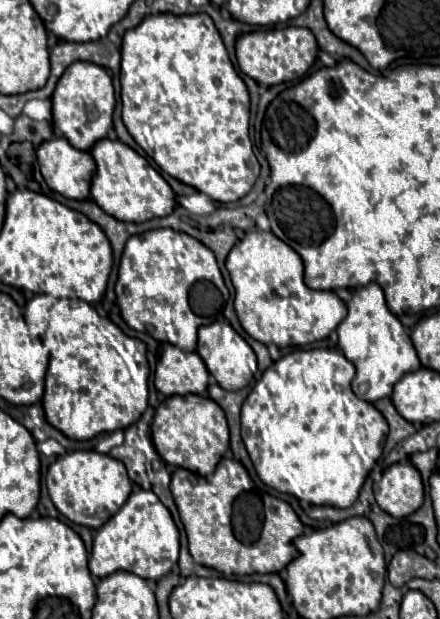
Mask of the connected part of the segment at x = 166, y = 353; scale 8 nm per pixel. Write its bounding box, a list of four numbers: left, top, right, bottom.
[154,344,210,396]

